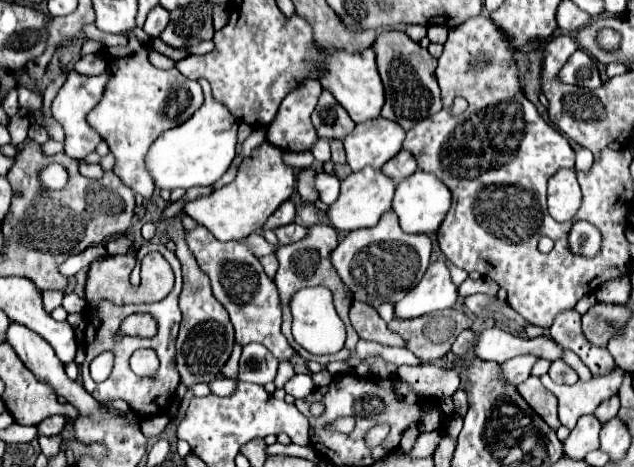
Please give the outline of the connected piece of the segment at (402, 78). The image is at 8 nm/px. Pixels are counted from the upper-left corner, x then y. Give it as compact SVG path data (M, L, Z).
M397 30L379 34L379 38L373 44L373 50L377 54L379 74L383 78L385 92L387 92L387 102L381 112L383 118L393 120L393 122L401 124L401 128L409 130L419 120L425 120L427 116L441 110L439 84L435 80L437 60L427 50L423 50L407 34L397 32Z

